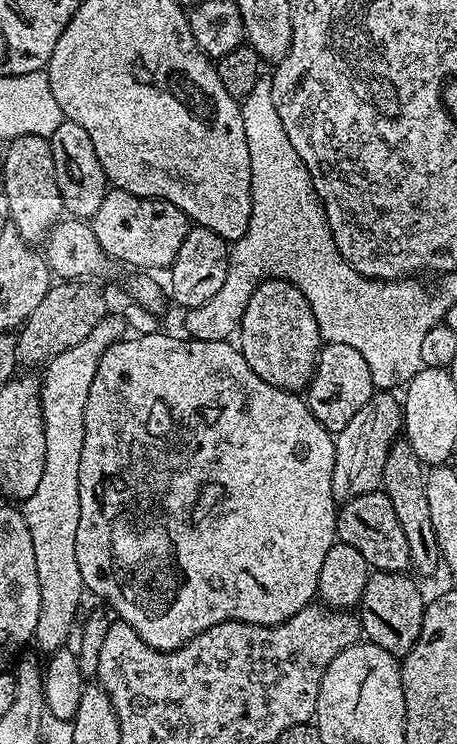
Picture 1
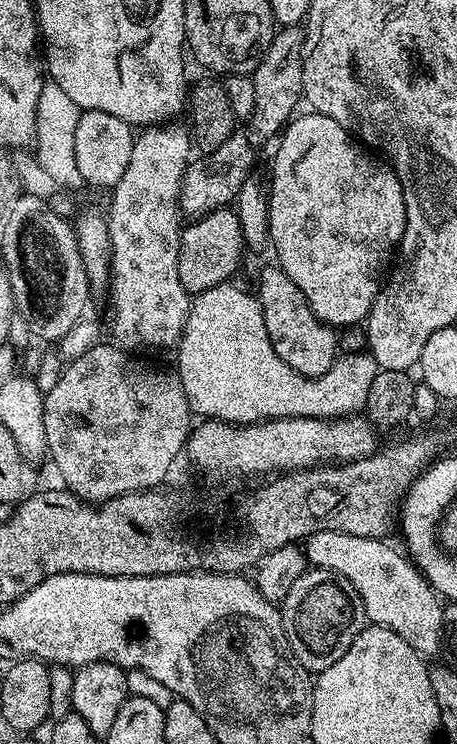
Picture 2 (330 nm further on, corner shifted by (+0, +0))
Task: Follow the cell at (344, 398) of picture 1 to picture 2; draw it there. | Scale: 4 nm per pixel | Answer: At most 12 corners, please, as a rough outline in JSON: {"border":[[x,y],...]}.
{"border":[[279,266],[260,272],[262,316],[282,361],[322,376],[338,336]]}

